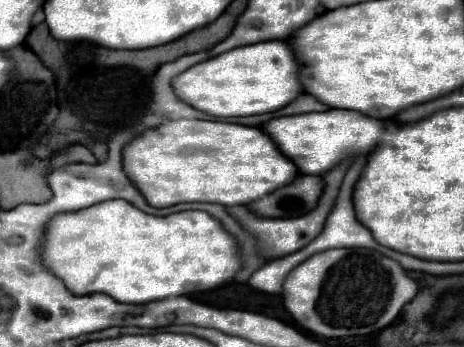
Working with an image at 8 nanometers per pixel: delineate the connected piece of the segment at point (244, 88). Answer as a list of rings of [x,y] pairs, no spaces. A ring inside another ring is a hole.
[[[266,40],[200,62],[178,74],[172,86],[178,98],[216,118],[268,114],[292,104],[304,92],[298,66],[288,40]]]

